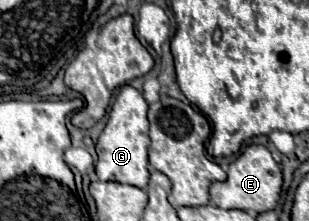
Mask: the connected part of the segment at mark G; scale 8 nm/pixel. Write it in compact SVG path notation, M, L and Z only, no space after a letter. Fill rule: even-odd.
M130 84L122 86L114 106L108 116L108 124L102 130L98 142L96 142L96 152L98 152L98 162L96 162L96 174L100 180L110 180L110 182L120 182L120 184L130 184L136 188L146 188L148 186L148 146L150 146L149 121L146 118L148 104L142 98L142 94L132 88Z

